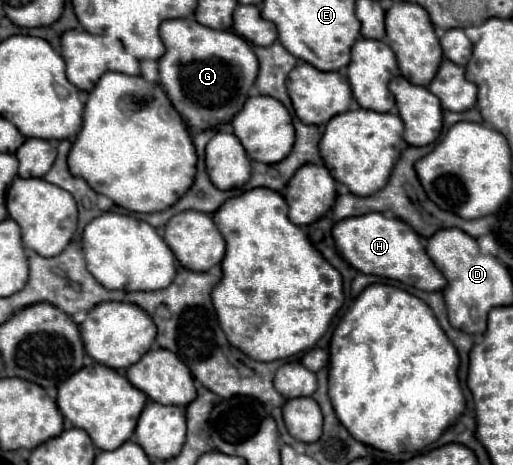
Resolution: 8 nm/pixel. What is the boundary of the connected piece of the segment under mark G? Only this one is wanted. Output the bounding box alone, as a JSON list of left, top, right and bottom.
[158,18,259,126]

